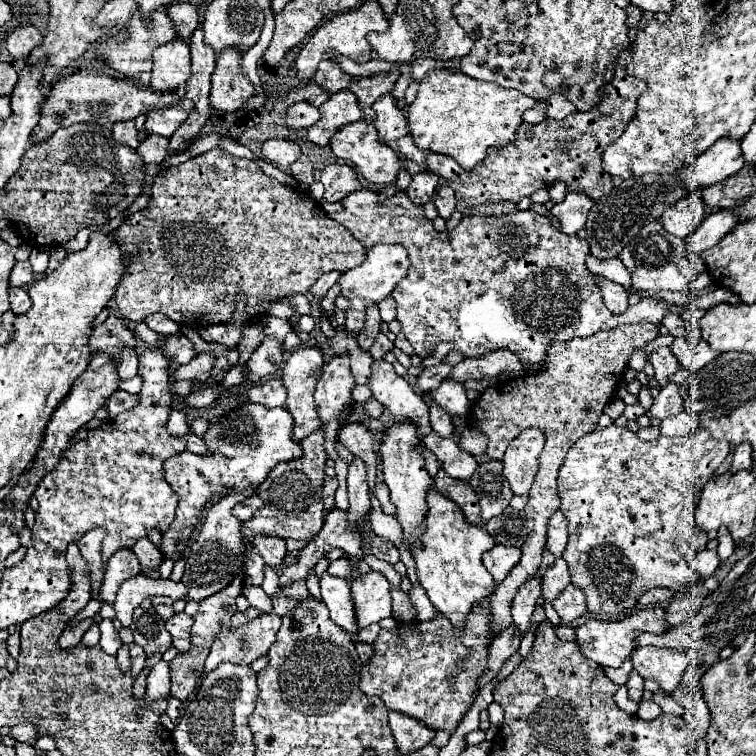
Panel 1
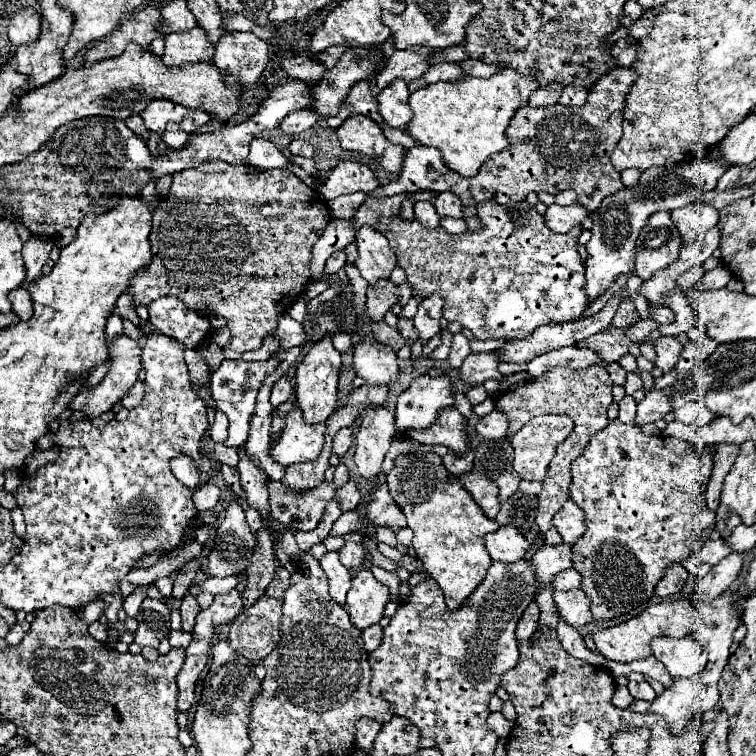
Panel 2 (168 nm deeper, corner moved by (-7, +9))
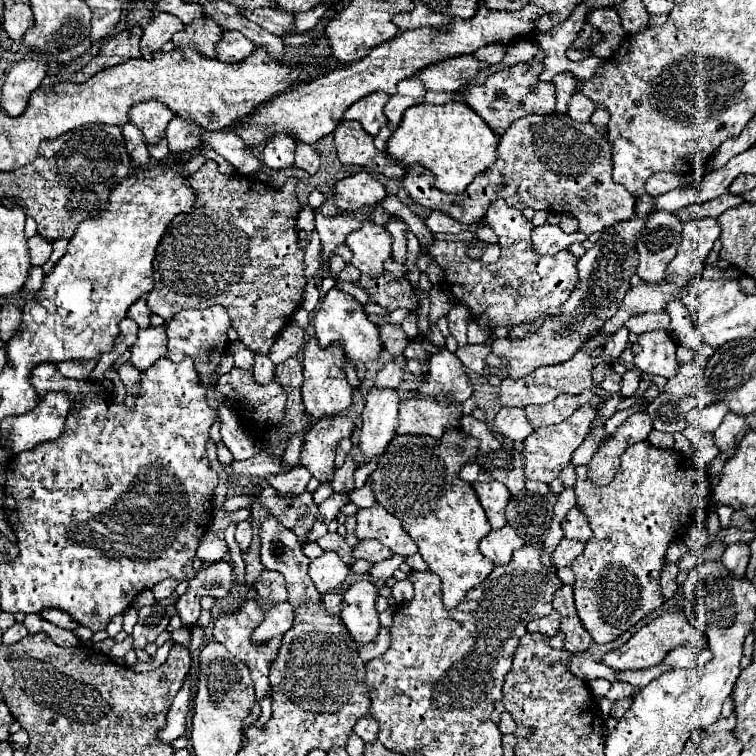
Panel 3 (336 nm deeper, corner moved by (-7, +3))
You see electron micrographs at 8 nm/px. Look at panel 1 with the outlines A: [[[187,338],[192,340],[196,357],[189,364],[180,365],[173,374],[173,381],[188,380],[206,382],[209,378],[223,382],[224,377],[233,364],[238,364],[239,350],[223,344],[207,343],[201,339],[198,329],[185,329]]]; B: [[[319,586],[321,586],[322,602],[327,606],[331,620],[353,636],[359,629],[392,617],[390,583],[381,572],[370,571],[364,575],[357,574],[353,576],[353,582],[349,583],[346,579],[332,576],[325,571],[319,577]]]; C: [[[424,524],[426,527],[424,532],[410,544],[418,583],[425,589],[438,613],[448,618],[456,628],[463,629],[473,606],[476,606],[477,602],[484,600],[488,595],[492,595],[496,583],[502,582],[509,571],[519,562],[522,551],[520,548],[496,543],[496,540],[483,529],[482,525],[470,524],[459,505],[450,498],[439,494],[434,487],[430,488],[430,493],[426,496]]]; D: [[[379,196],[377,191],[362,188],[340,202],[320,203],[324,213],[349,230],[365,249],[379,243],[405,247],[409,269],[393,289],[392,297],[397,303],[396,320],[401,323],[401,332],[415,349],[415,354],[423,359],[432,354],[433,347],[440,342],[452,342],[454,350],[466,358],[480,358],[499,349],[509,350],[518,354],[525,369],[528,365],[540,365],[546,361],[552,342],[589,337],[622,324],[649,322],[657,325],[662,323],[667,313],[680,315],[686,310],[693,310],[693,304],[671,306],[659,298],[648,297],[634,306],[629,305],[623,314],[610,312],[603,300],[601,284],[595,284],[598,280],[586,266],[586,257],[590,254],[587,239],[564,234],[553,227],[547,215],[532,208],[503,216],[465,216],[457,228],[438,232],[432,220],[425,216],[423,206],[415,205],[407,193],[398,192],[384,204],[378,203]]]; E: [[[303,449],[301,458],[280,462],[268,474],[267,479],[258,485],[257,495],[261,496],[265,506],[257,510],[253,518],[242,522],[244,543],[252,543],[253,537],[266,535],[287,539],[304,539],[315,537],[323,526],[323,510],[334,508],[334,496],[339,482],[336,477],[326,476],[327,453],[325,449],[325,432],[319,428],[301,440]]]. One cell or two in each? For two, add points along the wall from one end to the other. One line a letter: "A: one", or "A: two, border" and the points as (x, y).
A: two, border (197, 354), (208, 352), (214, 358), (213, 366), (209, 371), (210, 377)
B: two, border (350, 583), (350, 598), (358, 629)
C: two, border (496, 543), (486, 550), (481, 557), (482, 564), (490, 573), (495, 583)
D: one
E: two, border (326, 476), (321, 488), (324, 508)

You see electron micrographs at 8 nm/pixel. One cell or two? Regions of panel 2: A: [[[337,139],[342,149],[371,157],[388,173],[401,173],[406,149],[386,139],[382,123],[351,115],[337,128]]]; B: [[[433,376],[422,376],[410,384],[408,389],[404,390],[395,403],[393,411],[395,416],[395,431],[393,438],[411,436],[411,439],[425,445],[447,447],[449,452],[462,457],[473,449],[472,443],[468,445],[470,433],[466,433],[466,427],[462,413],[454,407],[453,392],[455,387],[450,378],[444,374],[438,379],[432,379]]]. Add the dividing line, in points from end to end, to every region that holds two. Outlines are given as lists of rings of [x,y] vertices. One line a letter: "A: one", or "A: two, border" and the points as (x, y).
A: one
B: two, border (452, 406), (448, 406), (425, 429), (413, 430), (410, 434)

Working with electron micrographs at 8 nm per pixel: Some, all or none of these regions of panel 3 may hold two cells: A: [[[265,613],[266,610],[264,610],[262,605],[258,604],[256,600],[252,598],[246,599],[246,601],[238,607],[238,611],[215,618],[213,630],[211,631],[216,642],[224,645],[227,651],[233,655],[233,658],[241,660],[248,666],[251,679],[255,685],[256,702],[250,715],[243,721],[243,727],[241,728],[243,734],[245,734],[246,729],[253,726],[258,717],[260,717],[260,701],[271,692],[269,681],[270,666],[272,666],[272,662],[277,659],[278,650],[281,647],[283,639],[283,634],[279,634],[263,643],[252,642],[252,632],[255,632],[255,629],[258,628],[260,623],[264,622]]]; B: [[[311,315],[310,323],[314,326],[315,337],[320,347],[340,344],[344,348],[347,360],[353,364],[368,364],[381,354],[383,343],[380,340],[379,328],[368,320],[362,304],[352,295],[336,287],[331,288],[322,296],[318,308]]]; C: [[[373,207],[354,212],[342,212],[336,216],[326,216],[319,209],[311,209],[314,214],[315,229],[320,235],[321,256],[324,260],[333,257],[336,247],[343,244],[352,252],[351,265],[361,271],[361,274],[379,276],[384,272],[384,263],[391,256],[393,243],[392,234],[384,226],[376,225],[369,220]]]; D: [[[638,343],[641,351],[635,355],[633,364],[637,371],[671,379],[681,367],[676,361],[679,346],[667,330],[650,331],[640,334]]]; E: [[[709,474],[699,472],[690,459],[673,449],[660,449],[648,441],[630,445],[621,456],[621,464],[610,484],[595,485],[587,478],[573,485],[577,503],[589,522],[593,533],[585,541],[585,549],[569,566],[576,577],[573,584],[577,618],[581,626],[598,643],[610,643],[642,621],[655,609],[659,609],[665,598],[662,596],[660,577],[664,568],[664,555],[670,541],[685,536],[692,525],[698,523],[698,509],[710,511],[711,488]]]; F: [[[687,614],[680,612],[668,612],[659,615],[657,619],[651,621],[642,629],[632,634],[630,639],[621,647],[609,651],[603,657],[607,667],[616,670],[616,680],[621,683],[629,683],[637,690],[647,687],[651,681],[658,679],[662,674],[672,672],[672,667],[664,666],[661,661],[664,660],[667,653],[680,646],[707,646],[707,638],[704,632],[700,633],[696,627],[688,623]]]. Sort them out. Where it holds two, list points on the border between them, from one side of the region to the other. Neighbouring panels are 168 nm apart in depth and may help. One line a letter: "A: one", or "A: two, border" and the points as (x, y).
A: one
B: one
C: two, border (368, 220), (353, 230), (344, 239), (345, 243)
D: one
E: one
F: two, border (660, 664), (646, 668), (617, 671)

